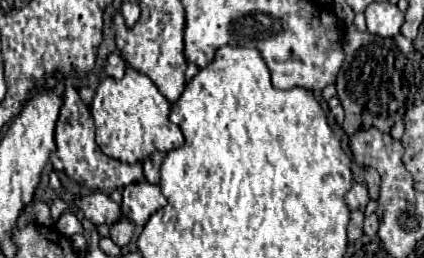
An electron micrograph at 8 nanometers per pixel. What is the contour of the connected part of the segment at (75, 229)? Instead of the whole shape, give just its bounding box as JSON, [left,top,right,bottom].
[57,213,83,237]

